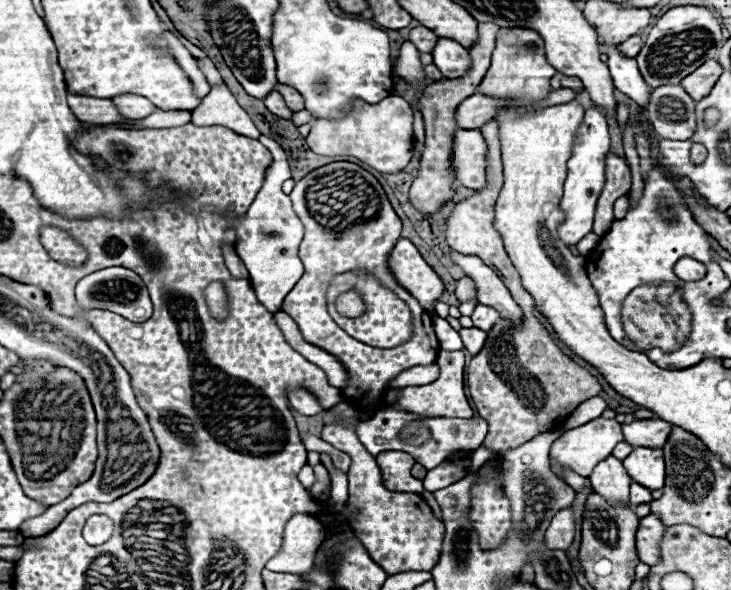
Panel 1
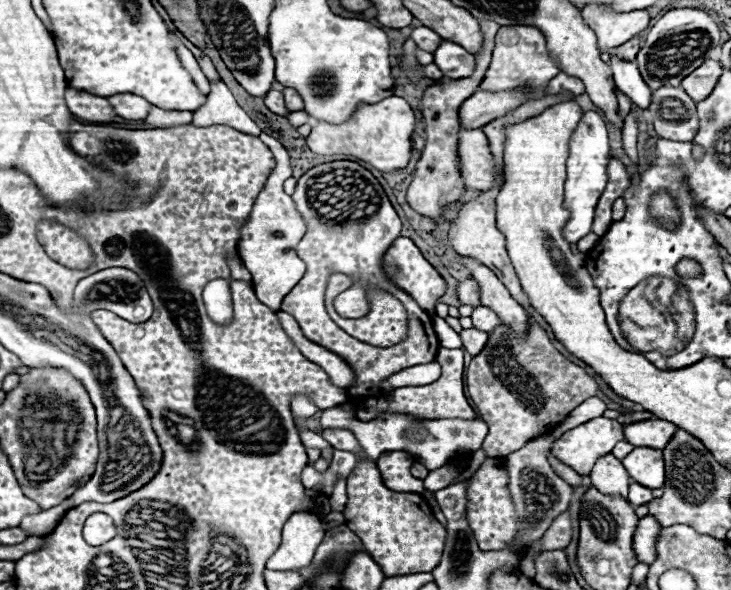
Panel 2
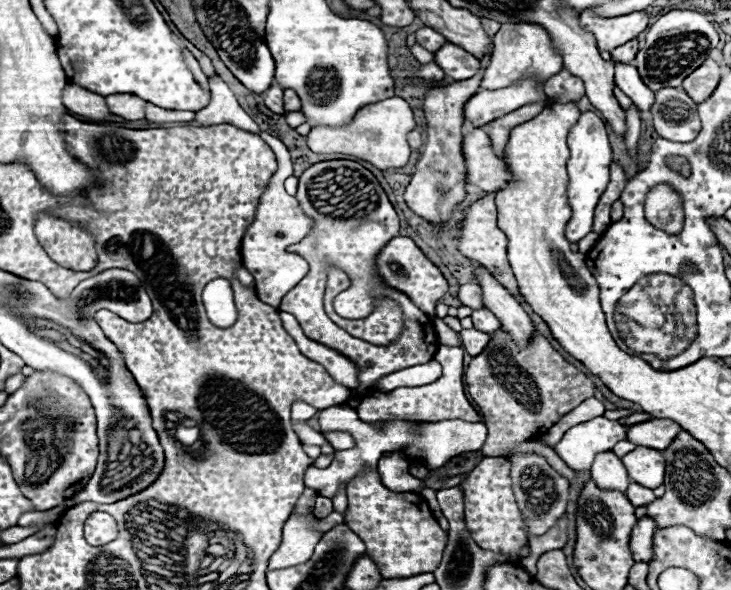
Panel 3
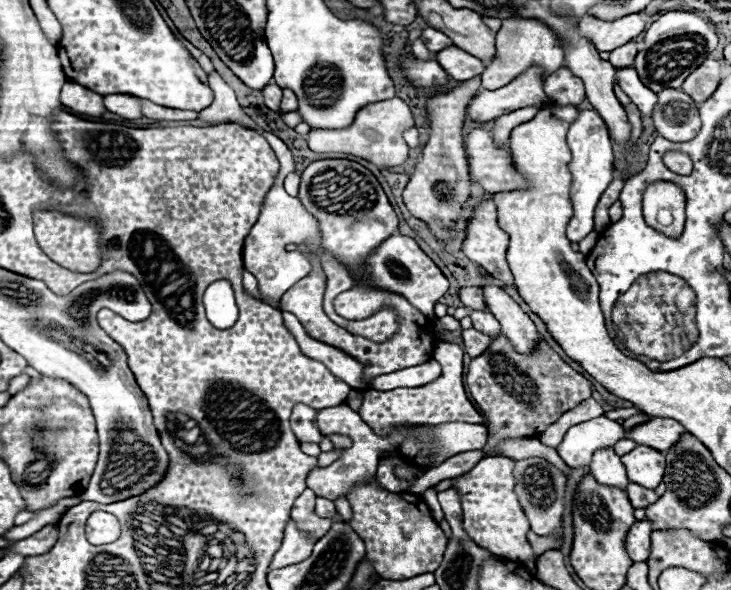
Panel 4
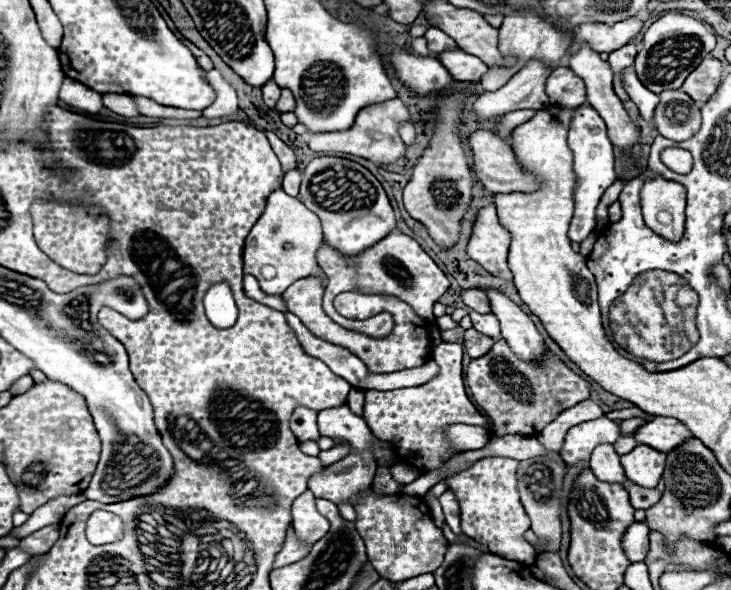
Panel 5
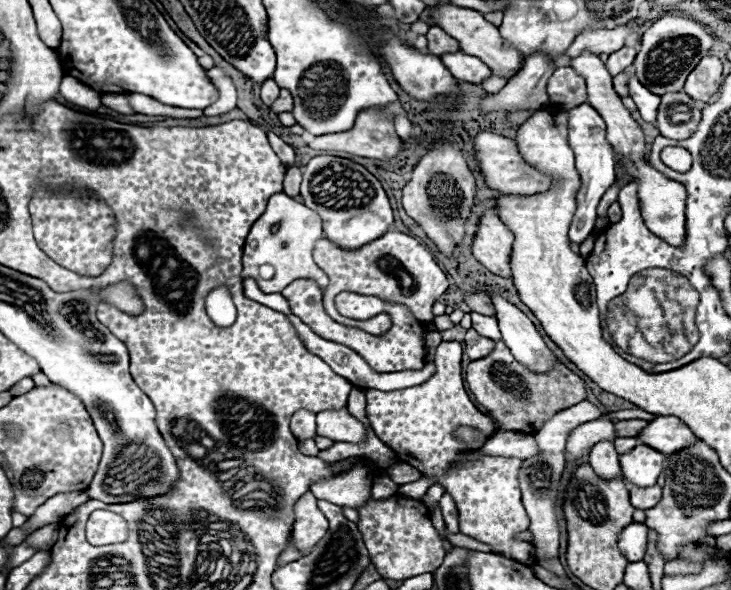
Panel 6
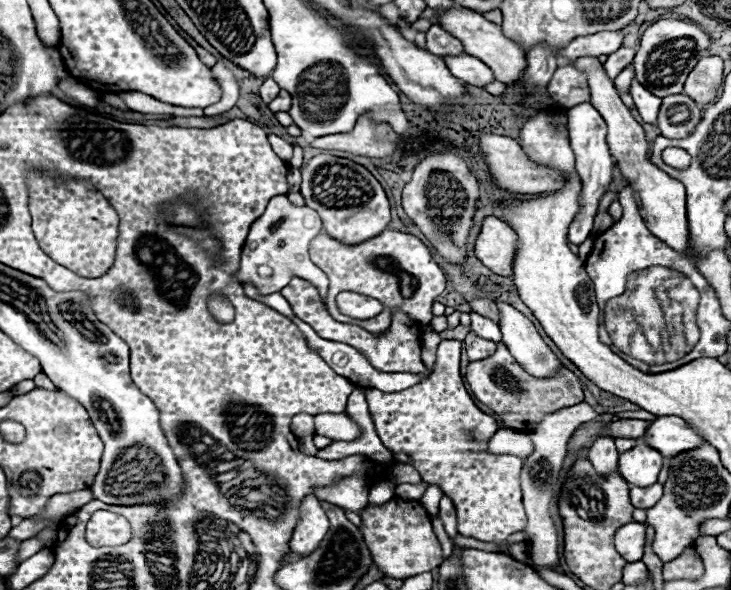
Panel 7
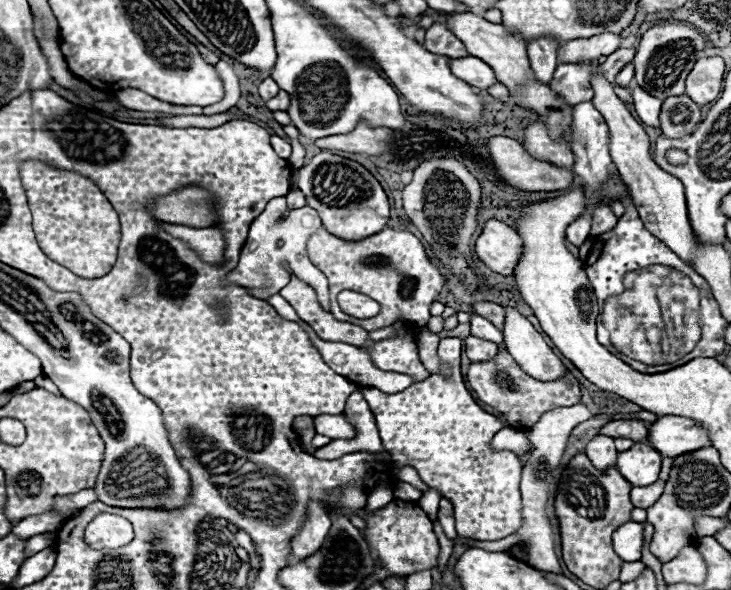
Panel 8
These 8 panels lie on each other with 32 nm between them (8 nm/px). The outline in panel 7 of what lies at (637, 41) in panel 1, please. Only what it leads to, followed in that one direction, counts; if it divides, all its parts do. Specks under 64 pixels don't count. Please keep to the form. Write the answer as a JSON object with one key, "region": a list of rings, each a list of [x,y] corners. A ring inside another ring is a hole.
{"region":[[[620,48],[620,50],[616,50],[614,54],[610,54],[610,56],[608,56],[608,64],[606,64],[608,76],[614,80],[614,76],[616,76],[618,72],[622,72],[628,64],[632,64],[634,56],[636,56],[636,50],[634,50],[634,48]]]}

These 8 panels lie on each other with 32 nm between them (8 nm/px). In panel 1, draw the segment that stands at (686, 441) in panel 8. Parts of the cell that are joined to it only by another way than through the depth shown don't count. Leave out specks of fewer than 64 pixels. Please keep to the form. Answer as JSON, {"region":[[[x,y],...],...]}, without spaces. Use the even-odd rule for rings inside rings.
{"region":[[[650,418],[650,420],[632,420],[628,424],[622,424],[624,432],[624,442],[636,446],[646,446],[646,448],[662,448],[662,444],[668,440],[672,430],[670,422],[664,422],[660,418]]]}

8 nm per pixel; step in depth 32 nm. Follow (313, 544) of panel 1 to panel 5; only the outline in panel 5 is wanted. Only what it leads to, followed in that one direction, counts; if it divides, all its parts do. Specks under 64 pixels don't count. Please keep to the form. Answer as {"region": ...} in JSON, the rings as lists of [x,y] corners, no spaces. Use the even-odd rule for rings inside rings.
{"region":[[[290,524],[286,532],[284,546],[282,546],[282,552],[276,554],[278,564],[276,564],[276,560],[274,560],[274,568],[276,568],[276,566],[288,566],[288,564],[294,564],[294,562],[306,558],[308,554],[310,554],[310,546],[306,546],[304,542],[298,540],[293,525]]]}

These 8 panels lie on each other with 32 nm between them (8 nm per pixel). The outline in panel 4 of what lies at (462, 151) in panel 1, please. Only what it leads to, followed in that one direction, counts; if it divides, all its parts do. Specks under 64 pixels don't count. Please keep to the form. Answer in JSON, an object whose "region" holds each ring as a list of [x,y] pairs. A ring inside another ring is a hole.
{"region":[[[476,128],[466,140],[470,182],[480,184],[486,192],[496,194],[524,186],[524,178],[514,170],[506,148],[496,148],[490,132]]]}

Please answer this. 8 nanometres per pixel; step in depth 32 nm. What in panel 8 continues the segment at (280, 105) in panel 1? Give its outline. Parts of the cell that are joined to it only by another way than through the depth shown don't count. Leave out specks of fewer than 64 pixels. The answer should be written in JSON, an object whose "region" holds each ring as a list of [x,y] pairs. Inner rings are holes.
{"region":[[[266,78],[262,84],[260,84],[260,96],[262,96],[262,100],[270,100],[272,96],[276,96],[276,92],[278,92],[280,88],[278,88],[278,84],[272,80],[272,78]]]}

